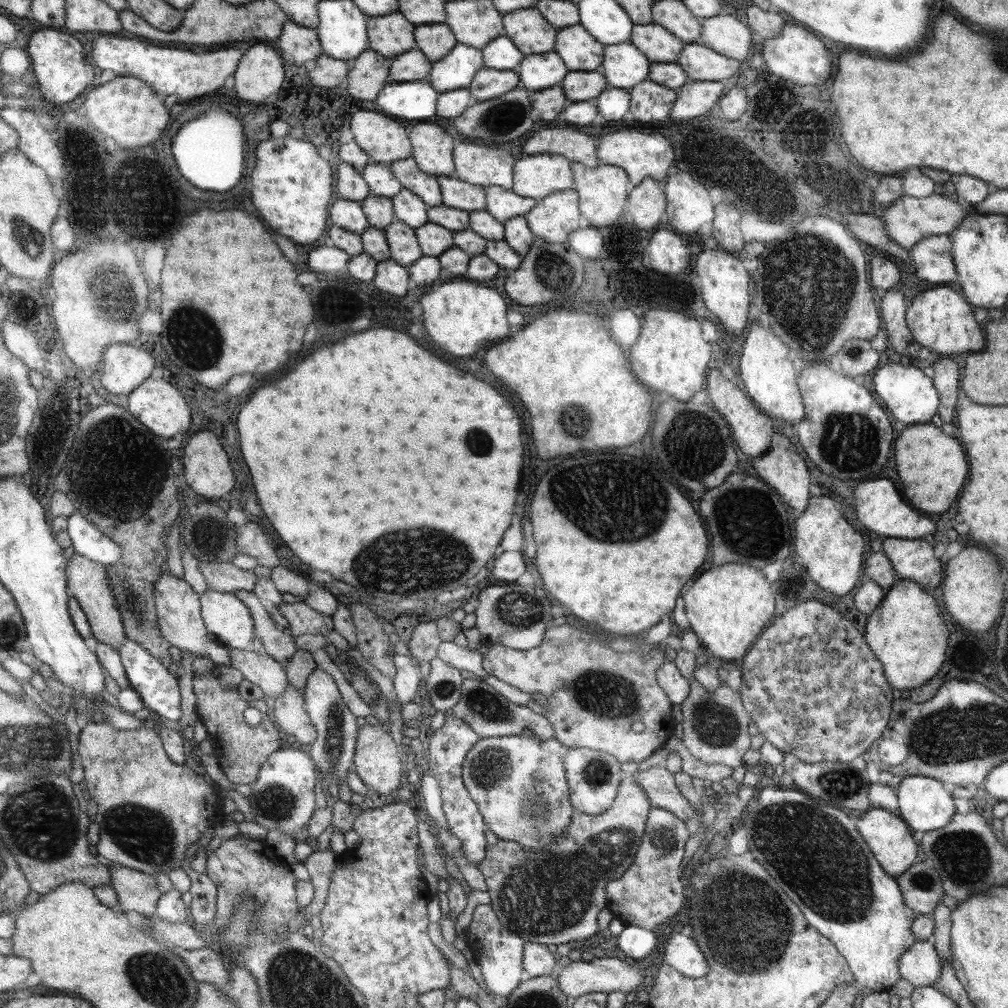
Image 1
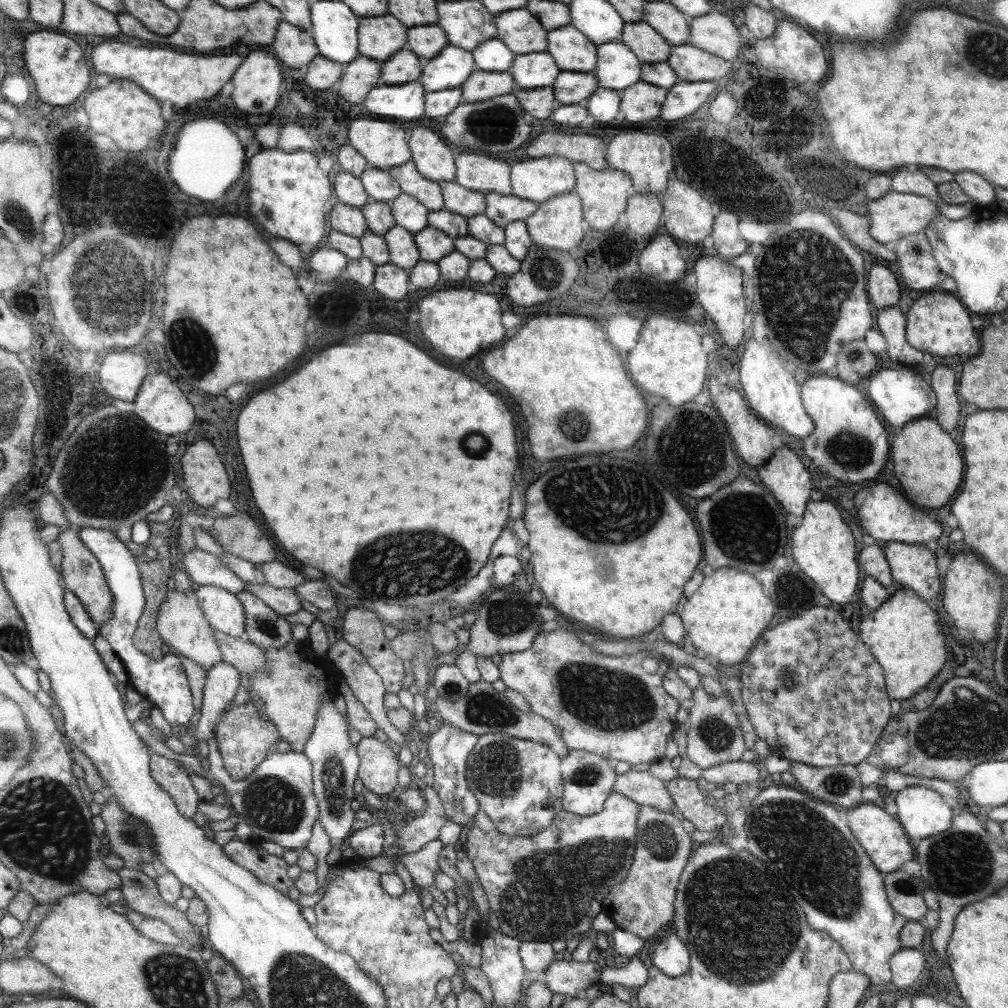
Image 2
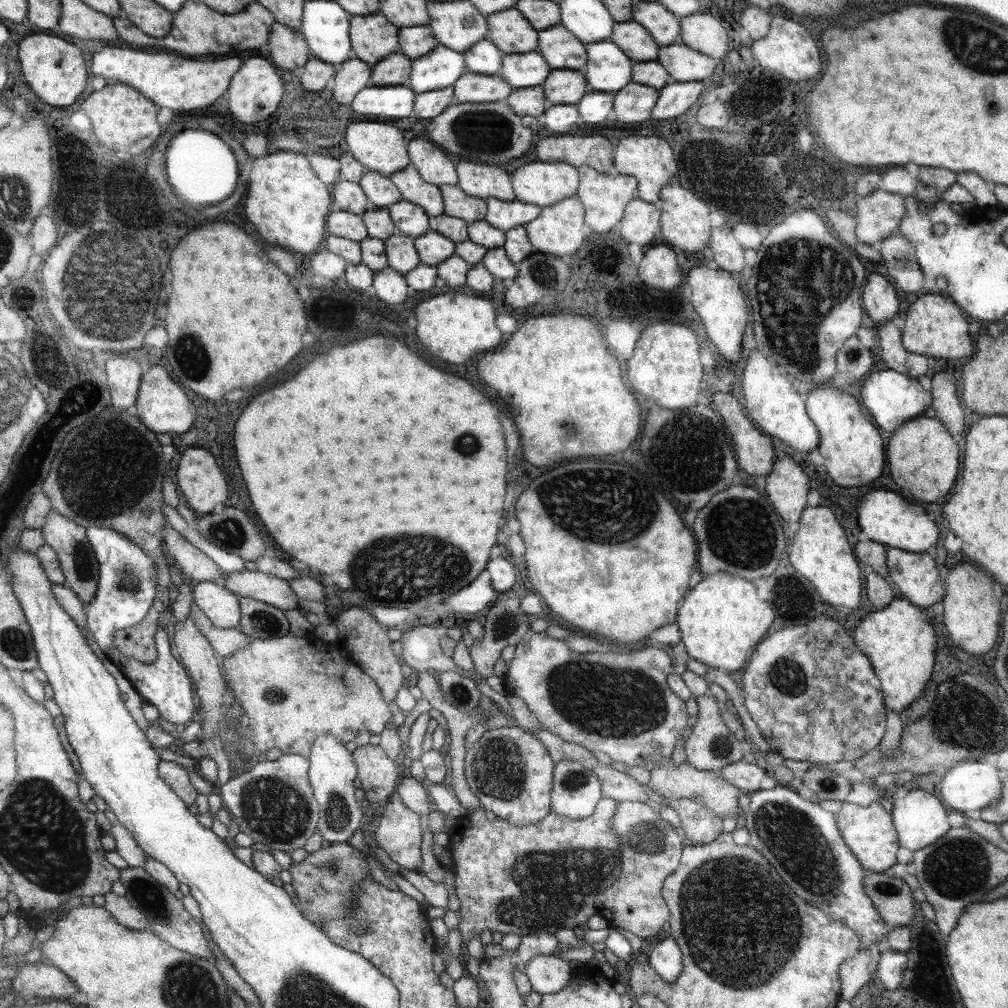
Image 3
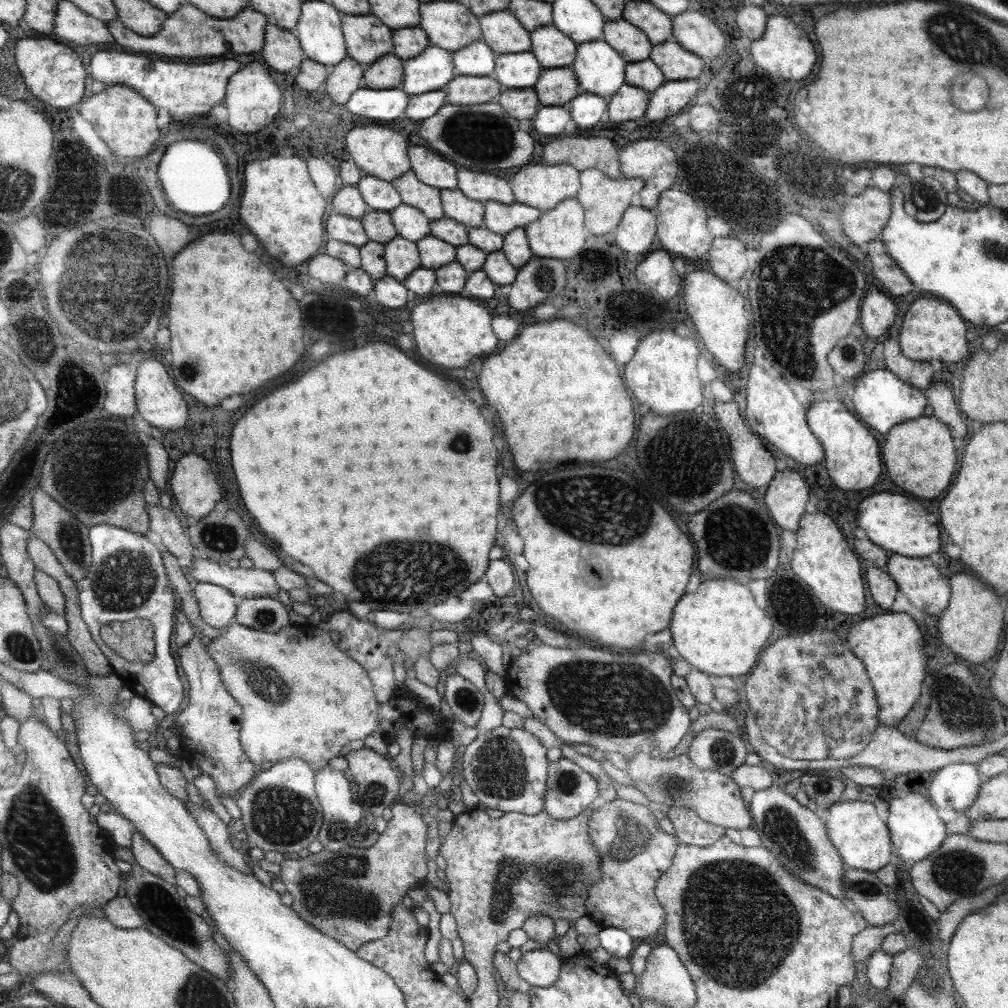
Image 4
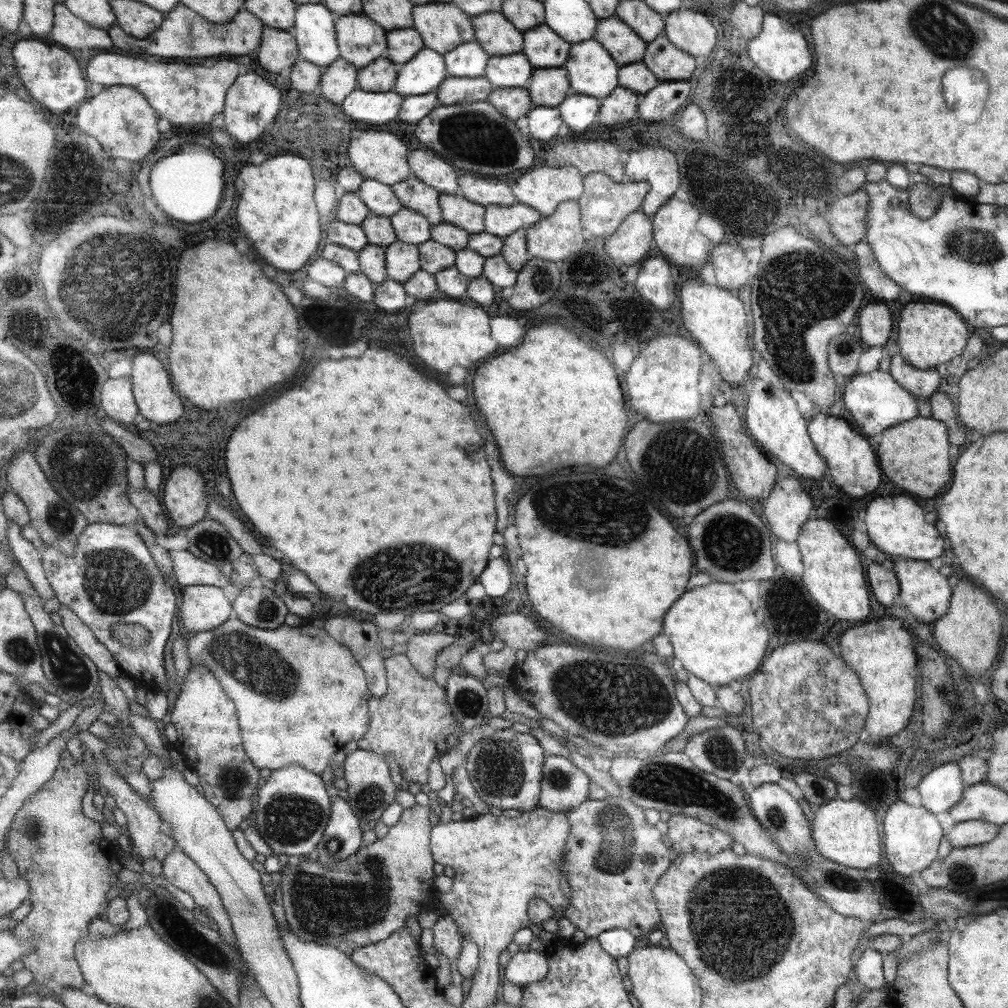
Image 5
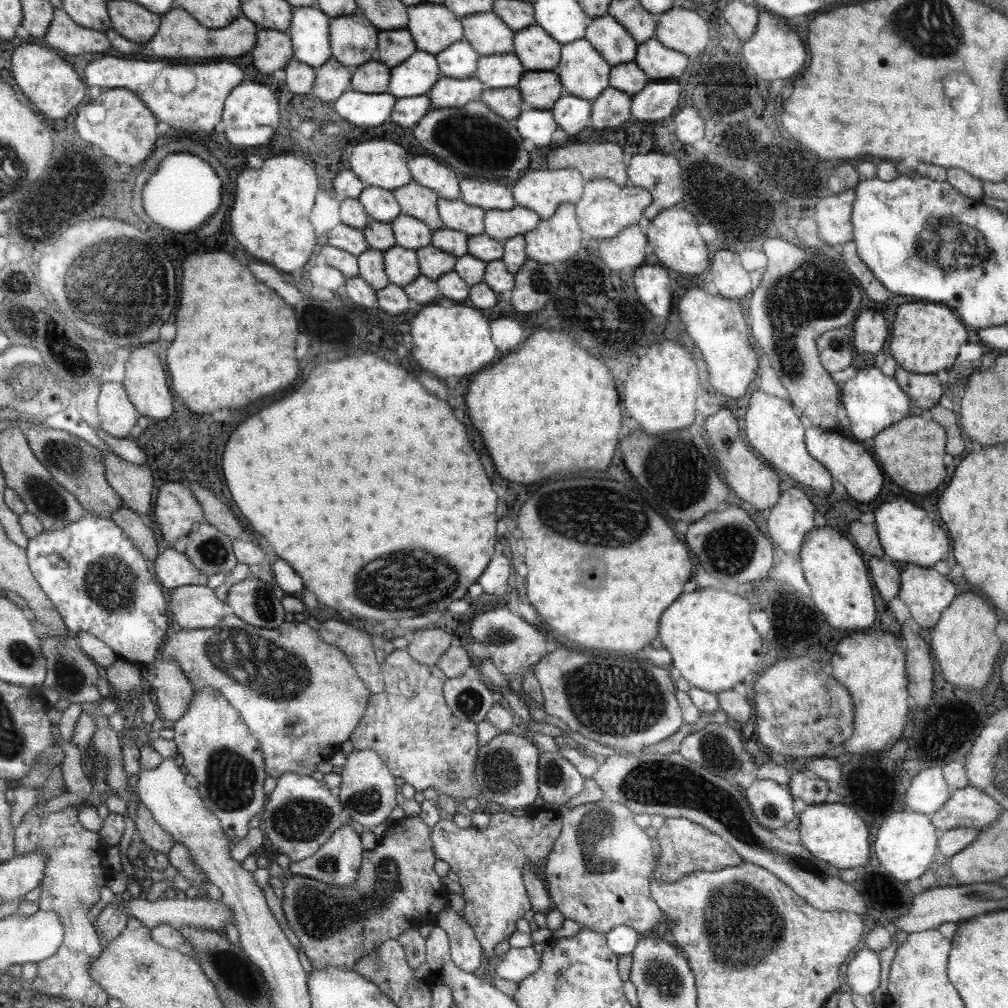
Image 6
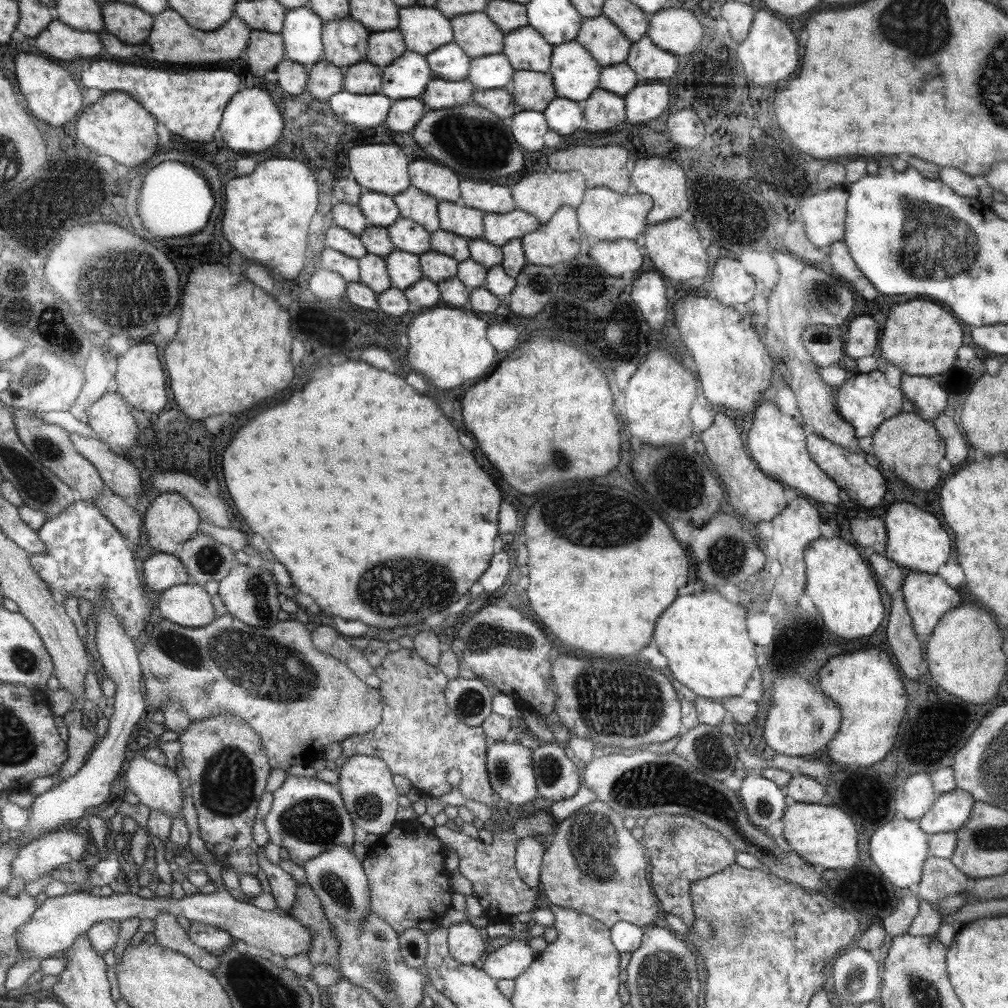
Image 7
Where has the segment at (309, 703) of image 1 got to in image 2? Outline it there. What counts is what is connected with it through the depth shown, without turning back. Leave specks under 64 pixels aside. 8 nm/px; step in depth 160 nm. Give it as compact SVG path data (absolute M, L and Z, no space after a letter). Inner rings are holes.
M331 702L319 705L312 734L302 751L311 764L314 795L318 798L319 820L329 839L346 840L352 832L349 827L353 822L353 812L349 804L353 800L357 764L361 764L361 758L357 758L355 754L355 747L349 742L347 722L335 710L335 706Z

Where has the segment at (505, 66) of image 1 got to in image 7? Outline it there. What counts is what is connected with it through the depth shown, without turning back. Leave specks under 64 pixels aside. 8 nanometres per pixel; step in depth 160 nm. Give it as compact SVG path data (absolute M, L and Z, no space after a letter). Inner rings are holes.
M444 44L426 55L434 78L446 81L465 80L470 70L471 58L458 44Z

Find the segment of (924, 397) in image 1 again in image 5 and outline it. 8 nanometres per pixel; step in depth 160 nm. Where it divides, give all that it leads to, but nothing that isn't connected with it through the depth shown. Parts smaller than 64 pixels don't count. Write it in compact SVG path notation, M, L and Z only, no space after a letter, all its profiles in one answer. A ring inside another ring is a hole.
M875 370L862 375L852 376L842 386L842 403L859 430L867 436L875 436L896 424L914 419L917 416L917 404L913 394L899 385L894 378L885 372Z

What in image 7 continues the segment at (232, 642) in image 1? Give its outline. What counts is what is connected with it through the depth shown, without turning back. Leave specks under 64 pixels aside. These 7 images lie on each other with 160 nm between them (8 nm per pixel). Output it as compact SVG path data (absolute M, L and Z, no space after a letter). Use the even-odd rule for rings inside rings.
M179 584L165 590L157 600L164 619L186 628L204 628L218 617L213 596L202 584Z

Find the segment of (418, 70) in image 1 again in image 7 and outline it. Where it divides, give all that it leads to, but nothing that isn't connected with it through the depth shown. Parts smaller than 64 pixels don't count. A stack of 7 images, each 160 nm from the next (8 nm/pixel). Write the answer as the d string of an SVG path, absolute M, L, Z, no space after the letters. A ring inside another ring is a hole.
M362 61L345 68L347 71L344 78L343 90L350 93L377 94L379 86L382 86L379 70L373 63Z

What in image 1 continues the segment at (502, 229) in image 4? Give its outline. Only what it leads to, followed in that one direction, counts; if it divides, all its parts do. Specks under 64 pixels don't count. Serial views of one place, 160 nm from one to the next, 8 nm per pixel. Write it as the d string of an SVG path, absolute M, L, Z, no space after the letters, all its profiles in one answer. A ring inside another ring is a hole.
M487 185L486 207L484 208L495 221L505 224L514 217L525 217L536 205L531 197L522 197L518 193L504 189L499 185Z

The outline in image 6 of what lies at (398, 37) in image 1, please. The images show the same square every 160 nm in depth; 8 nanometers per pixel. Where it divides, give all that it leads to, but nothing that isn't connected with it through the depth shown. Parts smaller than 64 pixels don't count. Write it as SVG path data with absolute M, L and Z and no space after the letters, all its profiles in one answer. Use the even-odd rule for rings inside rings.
M357 11L353 15L333 17L330 31L332 55L341 64L347 65L348 67L357 67L375 58L379 30Z

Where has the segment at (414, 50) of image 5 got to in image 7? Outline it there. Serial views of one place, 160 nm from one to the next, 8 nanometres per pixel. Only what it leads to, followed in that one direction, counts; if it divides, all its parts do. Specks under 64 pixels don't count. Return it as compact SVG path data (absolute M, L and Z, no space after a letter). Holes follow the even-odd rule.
M397 29L370 33L368 39L367 63L385 67L407 51L405 40Z

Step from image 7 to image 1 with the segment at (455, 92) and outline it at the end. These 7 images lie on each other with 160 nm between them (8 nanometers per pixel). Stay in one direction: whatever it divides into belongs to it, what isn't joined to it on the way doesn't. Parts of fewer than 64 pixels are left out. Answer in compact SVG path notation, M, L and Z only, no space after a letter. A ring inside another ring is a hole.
M484 66L476 73L467 89L473 102L475 100L483 102L505 95L506 92L517 88L518 83L519 76L515 70L495 70Z

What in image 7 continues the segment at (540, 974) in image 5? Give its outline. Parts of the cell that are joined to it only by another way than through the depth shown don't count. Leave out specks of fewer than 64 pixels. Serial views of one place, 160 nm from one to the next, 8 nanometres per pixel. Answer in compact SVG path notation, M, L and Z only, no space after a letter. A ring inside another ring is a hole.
M519 938L482 957L478 967L492 979L514 980L534 962L535 954Z

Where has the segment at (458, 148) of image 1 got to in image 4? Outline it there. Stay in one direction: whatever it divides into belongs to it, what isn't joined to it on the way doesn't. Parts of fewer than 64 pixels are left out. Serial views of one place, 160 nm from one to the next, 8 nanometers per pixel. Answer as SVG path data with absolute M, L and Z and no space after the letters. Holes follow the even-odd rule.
M459 170L458 189L474 201L484 204L487 201L499 201L501 204L514 202L514 194L511 194L509 184L503 178L471 172L471 170Z

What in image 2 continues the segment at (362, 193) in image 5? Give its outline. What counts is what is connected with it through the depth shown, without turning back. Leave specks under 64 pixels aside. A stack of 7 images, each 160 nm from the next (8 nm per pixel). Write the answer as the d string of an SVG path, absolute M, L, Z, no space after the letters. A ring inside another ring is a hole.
M368 167L359 178L369 201L387 203L402 193L400 186L388 174L387 170Z

